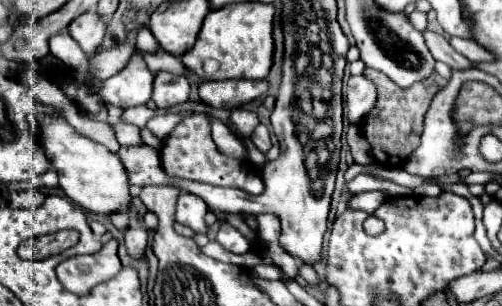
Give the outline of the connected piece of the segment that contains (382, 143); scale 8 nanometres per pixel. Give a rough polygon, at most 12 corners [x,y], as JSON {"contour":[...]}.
{"contour":[[365,67],[377,103],[361,133],[379,165],[401,167],[419,147],[441,87],[401,89]]}

